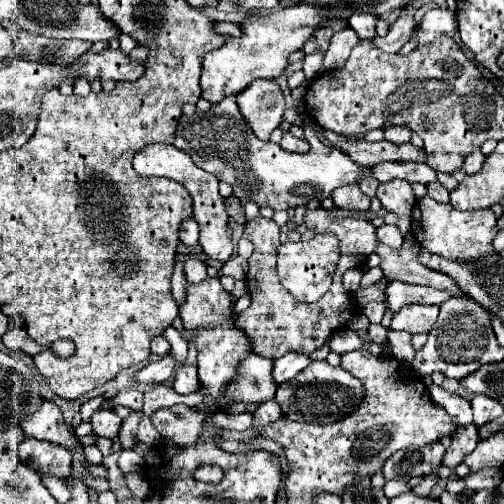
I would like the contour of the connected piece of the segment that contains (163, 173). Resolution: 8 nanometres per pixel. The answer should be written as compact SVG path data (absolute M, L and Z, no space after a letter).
M153 143L153 145L147 145L143 147L135 159L133 159L133 167L139 175L143 177L167 177L167 179L173 179L173 181L179 181L187 191L189 195L193 197L193 219L199 223L199 229L201 229L201 237L199 237L199 245L203 247L203 251L211 257L211 259L217 259L217 261L227 261L231 259L233 255L233 243L227 235L227 213L225 213L225 199L221 197L219 193L219 179L203 169L199 169L191 157L169 145L169 143Z

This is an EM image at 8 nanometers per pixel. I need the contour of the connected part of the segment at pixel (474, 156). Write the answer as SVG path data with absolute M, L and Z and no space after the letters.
M477 149L477 151L473 151L471 155L467 155L463 169L465 169L467 173L475 173L477 169L481 169L481 163L483 163L483 159L485 159L485 155L481 153L481 149Z

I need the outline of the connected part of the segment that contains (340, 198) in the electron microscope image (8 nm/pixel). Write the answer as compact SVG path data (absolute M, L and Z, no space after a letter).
M345 185L333 191L333 201L339 209L353 209L353 211L367 211L369 197L359 189L359 185Z

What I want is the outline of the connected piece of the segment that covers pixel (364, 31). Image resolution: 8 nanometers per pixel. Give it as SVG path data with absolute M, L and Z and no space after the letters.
M354 13L349 18L349 26L355 29L355 33L361 39L367 39L375 35L375 21L377 21L377 16L373 14Z

